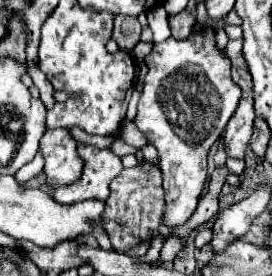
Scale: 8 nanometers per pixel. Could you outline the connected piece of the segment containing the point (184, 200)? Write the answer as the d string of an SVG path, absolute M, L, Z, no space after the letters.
M213 28L205 32L191 34L187 40L169 38L161 44L153 44L149 56L145 56L147 76L143 78L143 92L137 106L137 128L147 136L147 140L157 148L163 172L163 190L165 190L165 212L163 224L165 226L179 226L189 220L195 212L203 186L207 182L207 152L223 134L229 118L239 104L239 86L231 80L229 60L225 52L215 48Z

